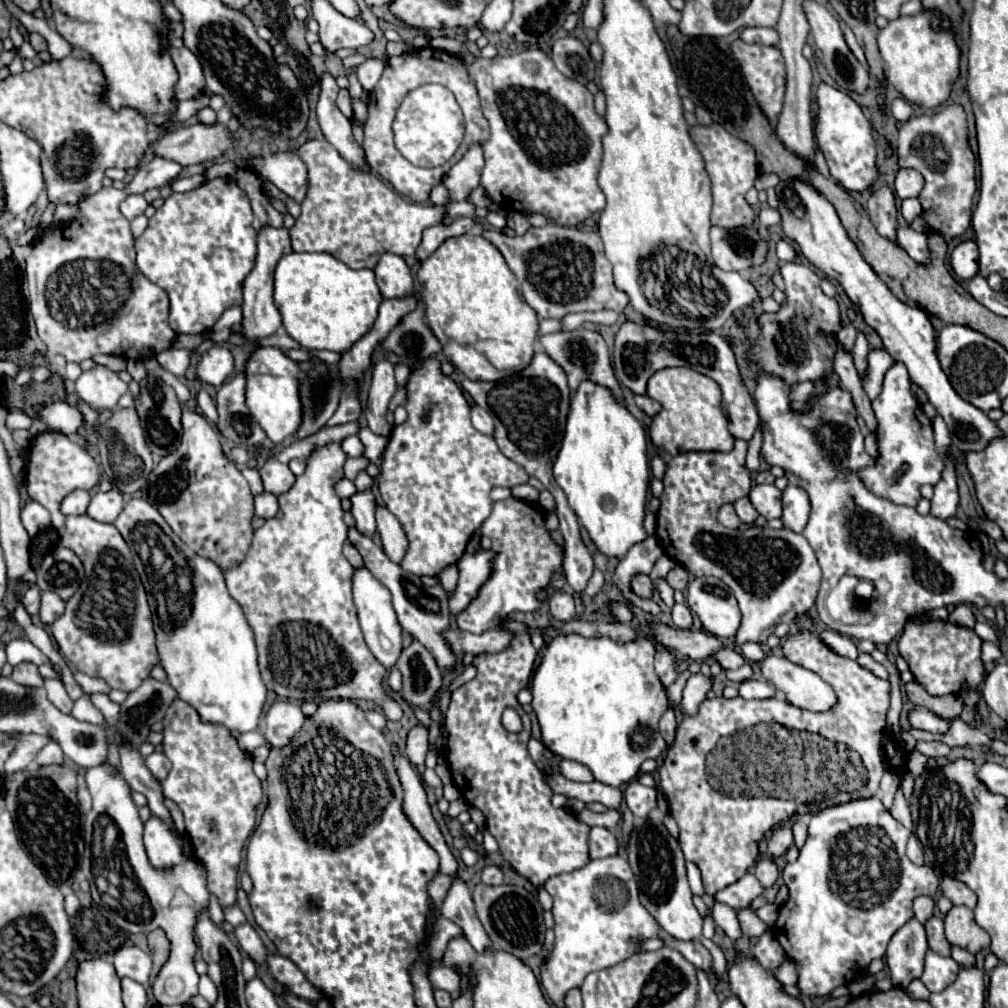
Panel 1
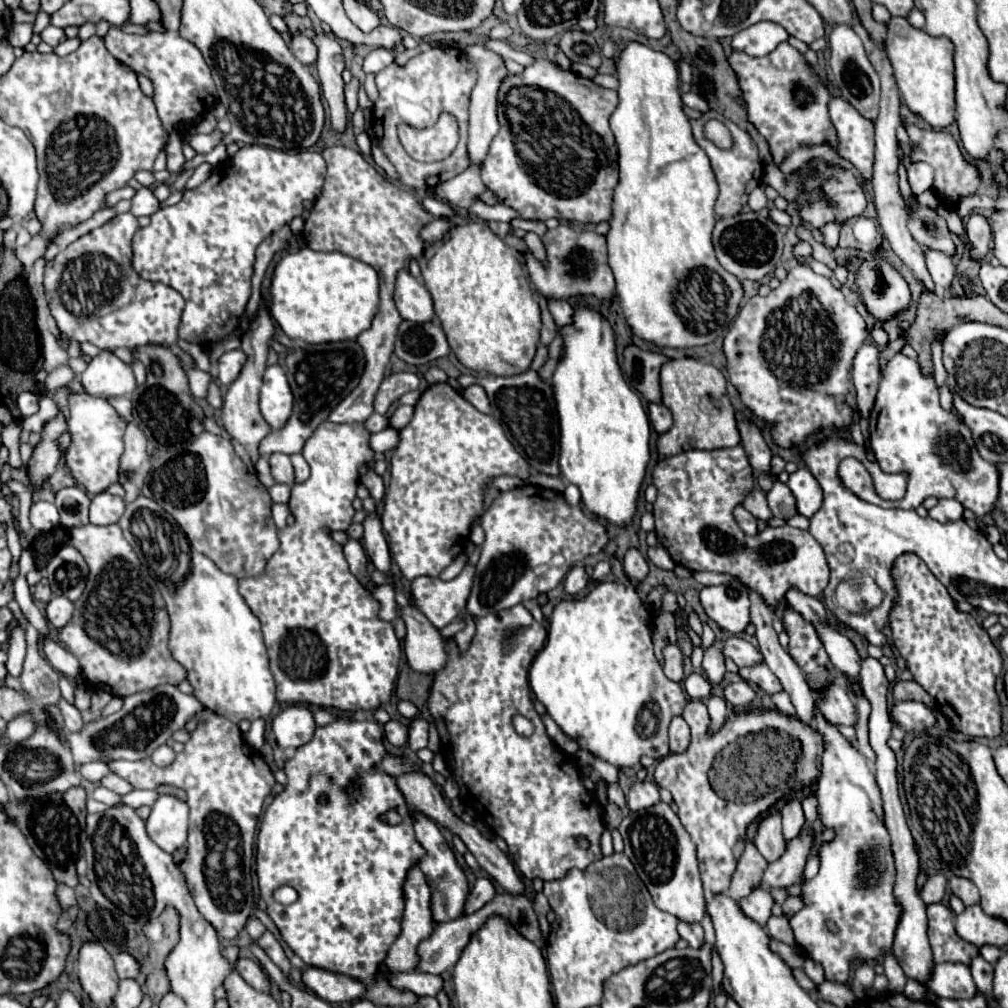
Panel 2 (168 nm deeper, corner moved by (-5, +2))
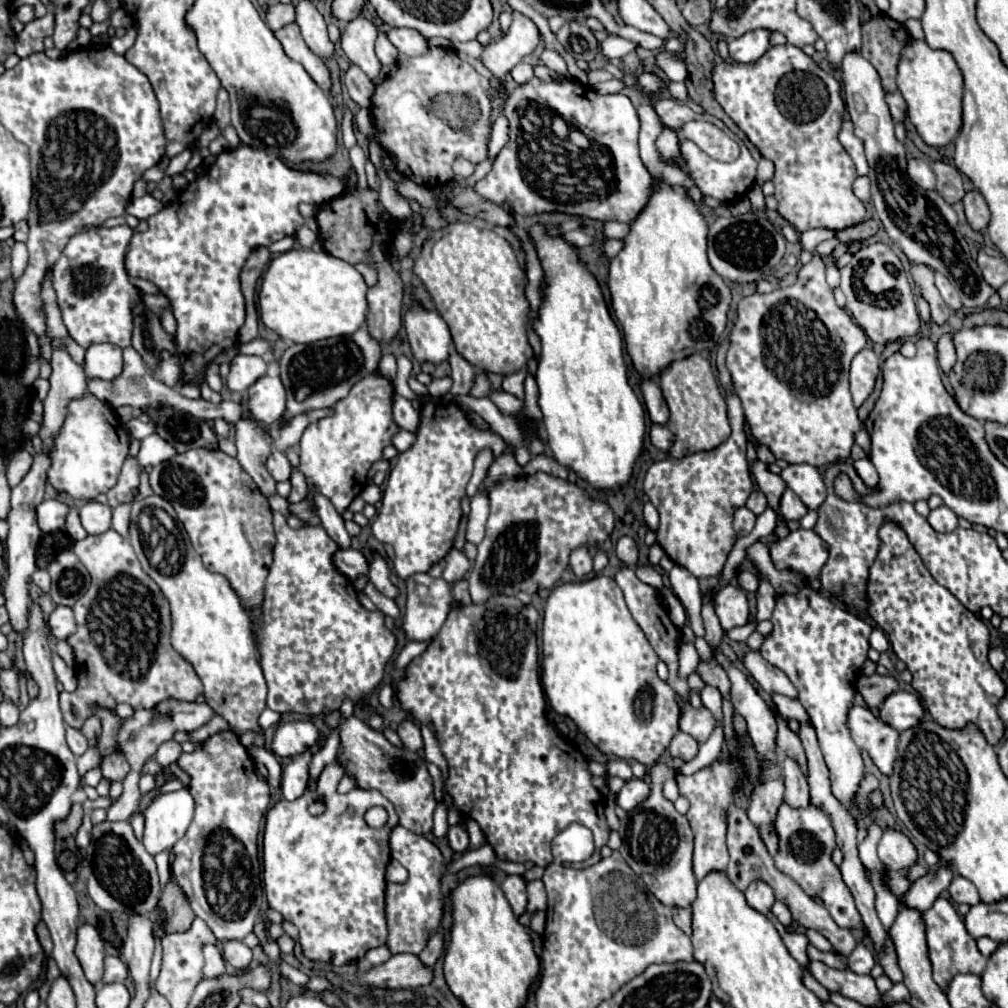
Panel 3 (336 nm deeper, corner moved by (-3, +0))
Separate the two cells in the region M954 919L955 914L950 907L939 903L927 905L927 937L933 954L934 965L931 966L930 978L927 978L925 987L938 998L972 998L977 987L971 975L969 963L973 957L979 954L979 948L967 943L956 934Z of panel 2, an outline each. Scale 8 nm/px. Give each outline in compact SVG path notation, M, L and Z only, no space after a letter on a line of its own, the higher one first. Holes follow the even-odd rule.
M935 903L927 905L927 937L934 963L964 963L969 965L979 954L979 948L956 934L955 914L950 907Z
M934 963L925 987L938 998L966 999L977 990L969 965L964 963Z

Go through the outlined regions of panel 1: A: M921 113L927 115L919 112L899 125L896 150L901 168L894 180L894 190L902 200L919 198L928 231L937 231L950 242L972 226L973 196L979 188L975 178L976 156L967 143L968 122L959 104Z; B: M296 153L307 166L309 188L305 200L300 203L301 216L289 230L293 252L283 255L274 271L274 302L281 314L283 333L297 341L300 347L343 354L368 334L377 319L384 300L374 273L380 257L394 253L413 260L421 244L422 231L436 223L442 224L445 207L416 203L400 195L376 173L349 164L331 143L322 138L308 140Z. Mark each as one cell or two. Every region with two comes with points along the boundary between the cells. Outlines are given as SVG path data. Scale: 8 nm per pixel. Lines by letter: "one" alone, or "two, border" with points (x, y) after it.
A: two, border (901, 168), (914, 168), (923, 177), (924, 184), (918, 194), (919, 197)
B: two, border (293, 252), (328, 252), (352, 268), (365, 267), (373, 270)

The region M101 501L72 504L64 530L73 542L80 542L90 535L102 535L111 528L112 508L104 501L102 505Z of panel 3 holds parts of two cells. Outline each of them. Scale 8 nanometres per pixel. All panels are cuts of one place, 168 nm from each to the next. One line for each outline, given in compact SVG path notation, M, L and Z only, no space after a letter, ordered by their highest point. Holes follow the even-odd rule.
M97 499L78 505L78 516L82 527L90 535L102 535L111 528L112 508L110 504Z
M72 504L71 512L67 515L67 522L65 524L64 530L67 535L71 537L73 542L80 542L84 540L86 536L88 536L87 531L85 531L84 527L80 523L80 519L78 516L78 505Z

